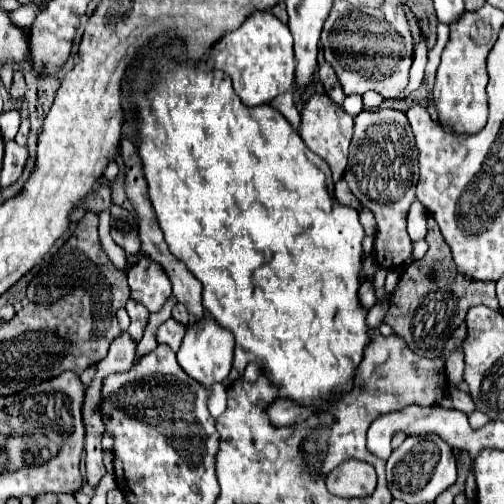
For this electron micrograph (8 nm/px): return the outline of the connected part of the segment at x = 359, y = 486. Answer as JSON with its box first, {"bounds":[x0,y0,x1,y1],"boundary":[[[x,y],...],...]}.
{"bounds":[328,459,377,498],"boundary":[[[348,459],[328,473],[328,489],[343,498],[365,497],[371,495],[377,485],[377,474],[370,463]]]}

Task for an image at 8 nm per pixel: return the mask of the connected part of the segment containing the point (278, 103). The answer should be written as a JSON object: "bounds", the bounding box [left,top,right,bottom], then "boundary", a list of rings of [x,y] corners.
{"bounds":[270,91,300,131],"boundary":[[[290,91],[284,93],[284,95],[278,95],[270,105],[276,107],[276,109],[288,119],[288,123],[298,131],[298,127],[300,127],[300,111],[294,107],[292,93],[290,93]]]}

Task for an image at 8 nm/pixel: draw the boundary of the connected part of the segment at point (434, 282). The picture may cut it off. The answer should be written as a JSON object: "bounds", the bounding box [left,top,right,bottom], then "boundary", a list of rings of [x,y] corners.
{"bounds":[384,215,498,359],"boundary":[[[430,215],[426,243],[430,245],[426,257],[406,265],[402,271],[400,281],[392,293],[384,323],[388,323],[416,355],[432,359],[442,355],[446,341],[464,323],[470,307],[488,305],[490,309],[498,309],[498,299],[492,281],[474,281],[456,271],[456,265],[452,263],[452,251],[444,243],[438,223]]]}

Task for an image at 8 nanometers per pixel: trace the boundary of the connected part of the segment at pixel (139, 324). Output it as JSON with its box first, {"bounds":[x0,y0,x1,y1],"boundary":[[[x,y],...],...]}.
{"bounds":[126,297,150,341],"boundary":[[[130,297],[128,303],[126,303],[126,311],[128,311],[128,315],[130,315],[128,333],[132,335],[132,339],[140,341],[140,335],[144,335],[144,327],[146,327],[146,323],[148,323],[150,311],[148,311],[142,303],[138,303],[136,299],[132,299],[132,297]]]}

